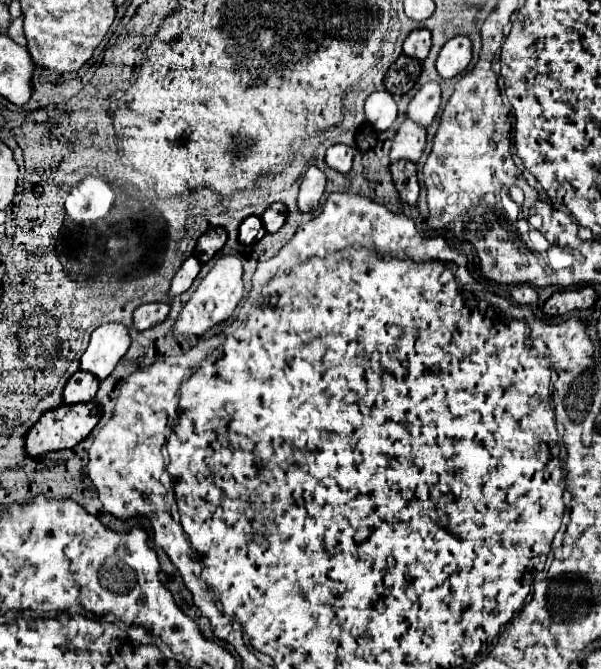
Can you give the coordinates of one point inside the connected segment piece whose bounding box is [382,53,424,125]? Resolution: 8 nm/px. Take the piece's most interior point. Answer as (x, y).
(404, 78)

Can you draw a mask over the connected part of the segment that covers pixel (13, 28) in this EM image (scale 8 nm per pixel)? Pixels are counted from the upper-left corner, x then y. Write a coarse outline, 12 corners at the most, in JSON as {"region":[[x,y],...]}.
{"region":[[22,17],[10,23],[8,35],[18,45],[26,45]]}

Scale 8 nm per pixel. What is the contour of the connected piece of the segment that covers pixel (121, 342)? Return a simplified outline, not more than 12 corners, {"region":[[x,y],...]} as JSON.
{"region":[[122,323],[92,331],[80,369],[106,379],[130,347]]}

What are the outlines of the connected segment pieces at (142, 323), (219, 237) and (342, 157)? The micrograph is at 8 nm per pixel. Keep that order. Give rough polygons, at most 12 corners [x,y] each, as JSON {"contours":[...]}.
{"contours":[[[146,303],[134,311],[138,331],[162,323],[170,307]],[[222,227],[208,229],[194,249],[200,263],[208,263],[226,243]],[[332,145],[326,151],[326,165],[338,173],[348,173],[354,149]]]}

